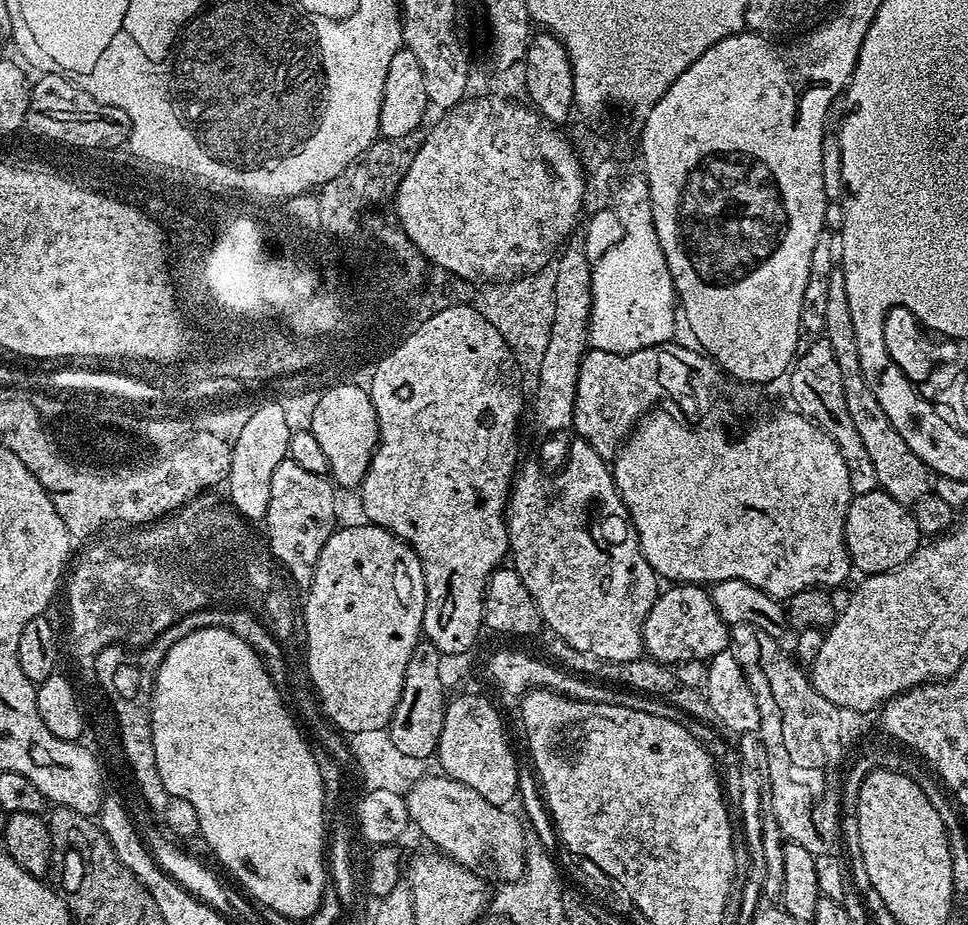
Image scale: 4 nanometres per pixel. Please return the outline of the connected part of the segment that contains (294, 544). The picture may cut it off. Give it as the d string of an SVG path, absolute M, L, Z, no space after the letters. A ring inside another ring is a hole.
M287 458L278 462L274 478L270 480L270 506L262 521L263 527L268 527L266 543L276 560L286 569L291 583L300 590L312 585L322 546L326 546L338 527L336 496L331 487L333 485L325 477L310 474L310 470Z

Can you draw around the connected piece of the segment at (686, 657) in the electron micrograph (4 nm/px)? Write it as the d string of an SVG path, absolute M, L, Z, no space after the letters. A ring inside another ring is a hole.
M673 583L656 597L654 606L644 623L644 652L658 663L677 666L692 661L707 662L714 654L727 652L730 648L730 628L725 624L720 612L714 606L707 587L699 584Z

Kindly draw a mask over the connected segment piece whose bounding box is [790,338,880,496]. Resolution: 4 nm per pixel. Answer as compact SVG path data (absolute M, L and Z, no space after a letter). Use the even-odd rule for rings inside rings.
M817 340L817 344L810 345L805 352L803 349L795 357L790 368L795 411L817 424L832 439L834 446L838 446L842 462L846 462L846 474L850 474L850 490L853 496L870 494L879 489L878 473L875 472L870 453L866 451L866 445L862 443L862 437L854 426L854 418L850 418L850 410L846 410L846 390L842 390L842 373L834 359L834 350L830 350L827 340Z

